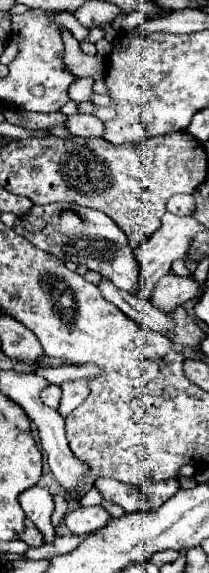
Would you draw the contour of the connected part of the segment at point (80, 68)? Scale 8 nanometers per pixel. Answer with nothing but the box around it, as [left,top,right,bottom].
[63,30,105,80]

